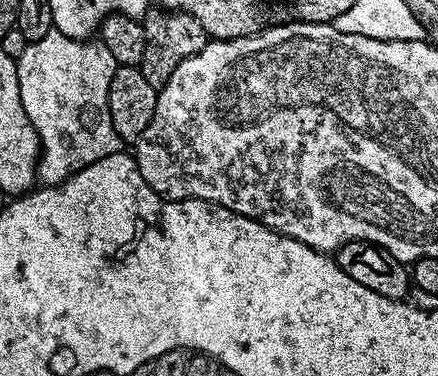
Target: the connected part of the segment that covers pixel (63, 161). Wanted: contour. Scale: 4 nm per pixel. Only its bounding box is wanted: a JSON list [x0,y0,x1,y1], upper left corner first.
[16,32,122,186]

